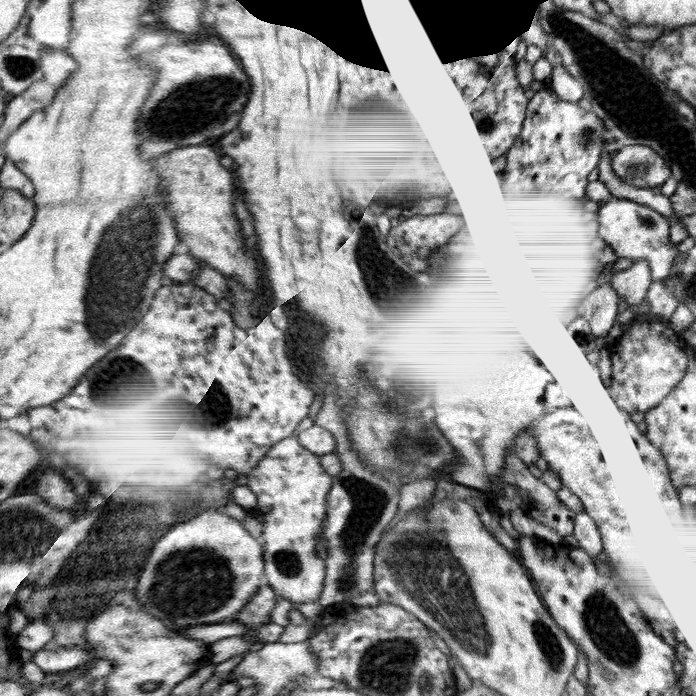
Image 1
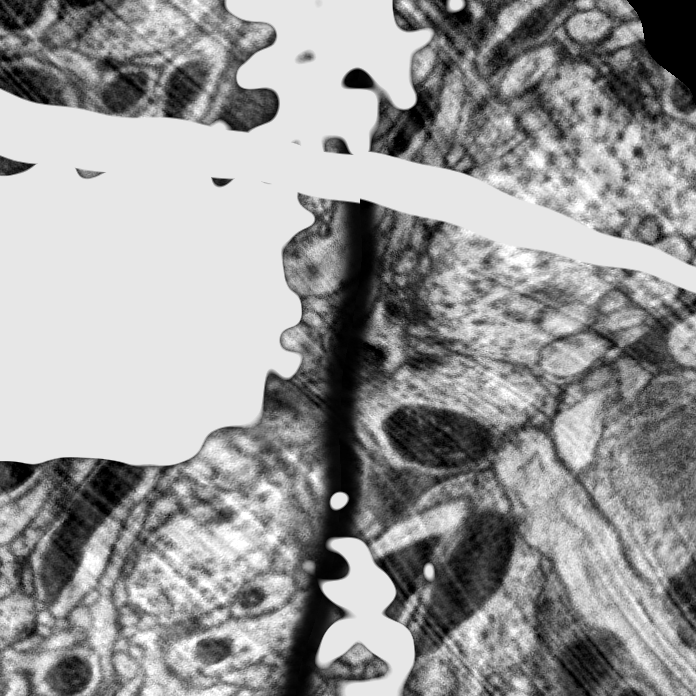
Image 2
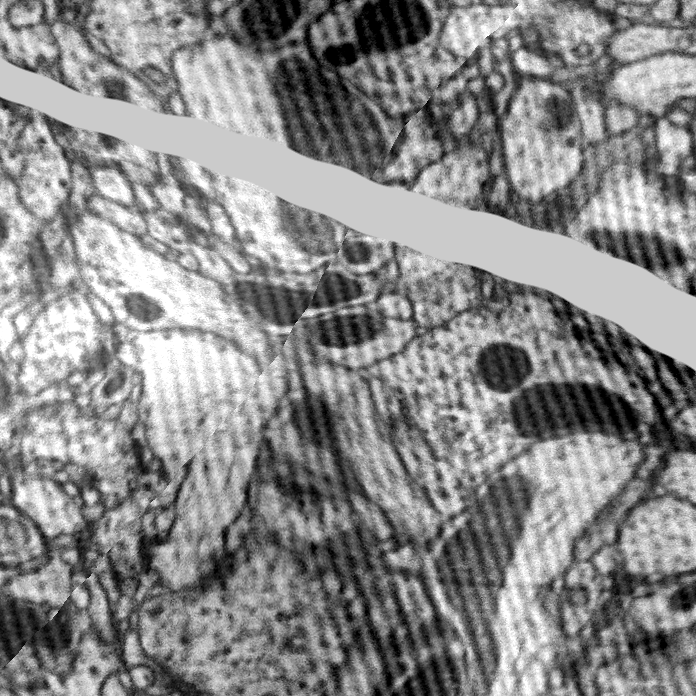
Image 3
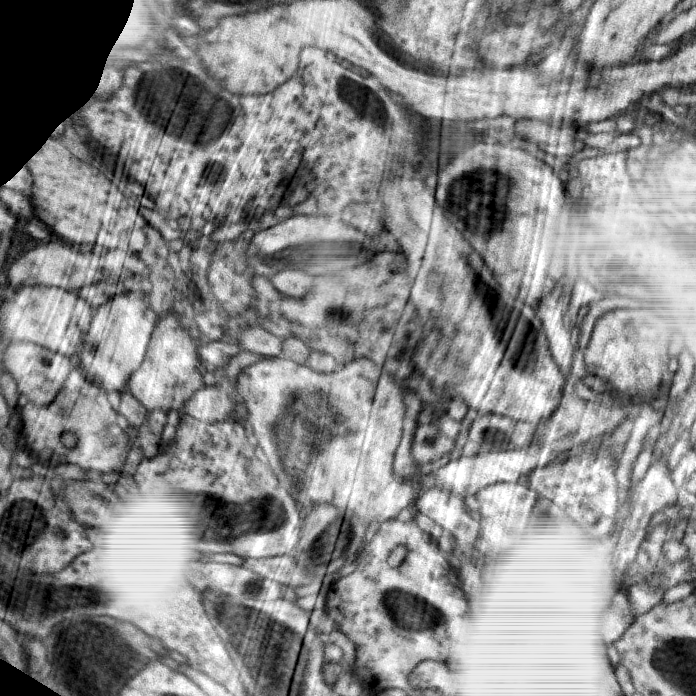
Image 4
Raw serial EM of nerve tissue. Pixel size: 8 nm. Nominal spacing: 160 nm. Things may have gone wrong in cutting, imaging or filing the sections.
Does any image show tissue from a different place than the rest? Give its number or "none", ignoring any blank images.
none

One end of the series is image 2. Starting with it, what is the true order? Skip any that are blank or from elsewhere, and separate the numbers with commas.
2, 4, 3, 1

